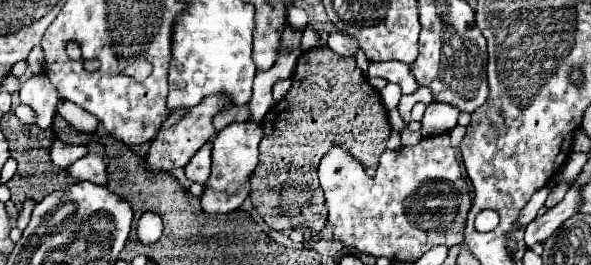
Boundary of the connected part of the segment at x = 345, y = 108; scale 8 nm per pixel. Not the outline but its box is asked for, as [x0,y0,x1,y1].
[251,47,391,229]

